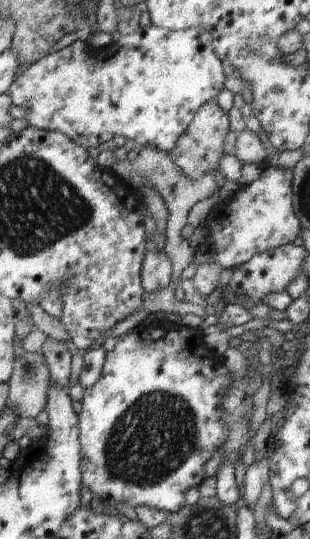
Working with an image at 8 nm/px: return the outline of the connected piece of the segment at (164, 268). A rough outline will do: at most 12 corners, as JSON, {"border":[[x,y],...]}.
{"border":[[147,251],[141,272],[146,292],[171,287],[165,251]]}

